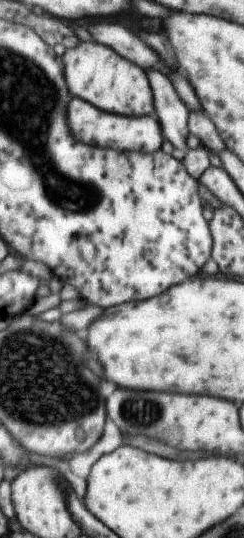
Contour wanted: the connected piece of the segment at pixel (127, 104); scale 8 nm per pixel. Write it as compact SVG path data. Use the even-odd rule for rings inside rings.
M83 41L75 49L66 49L63 54L66 80L74 96L84 99L99 109L124 116L155 115L155 97L149 85L147 73L121 57L107 45L95 41Z

